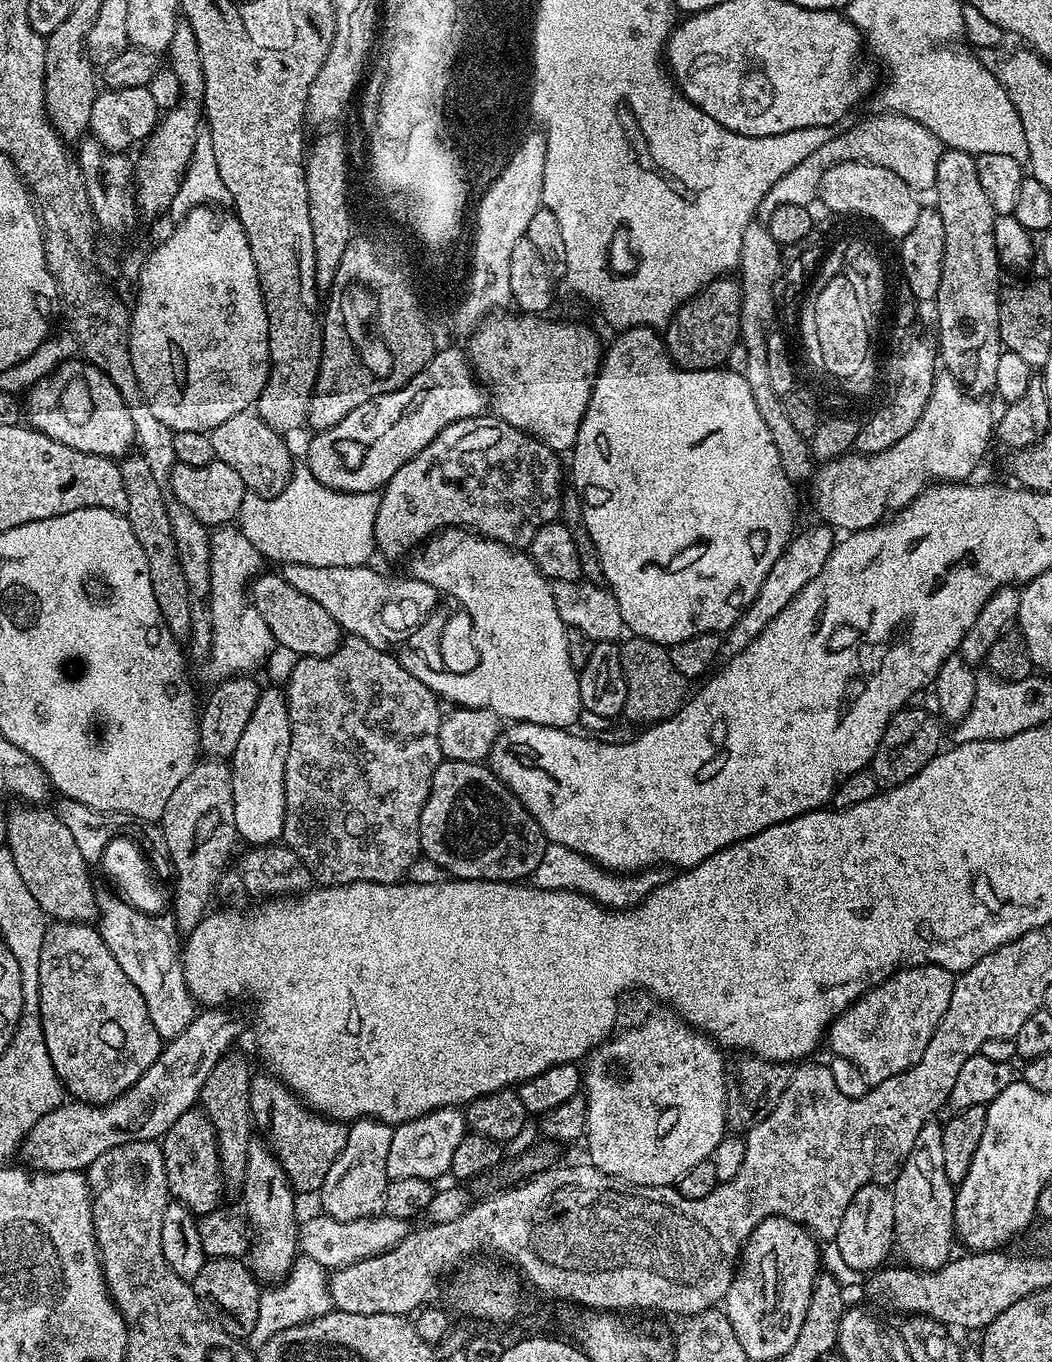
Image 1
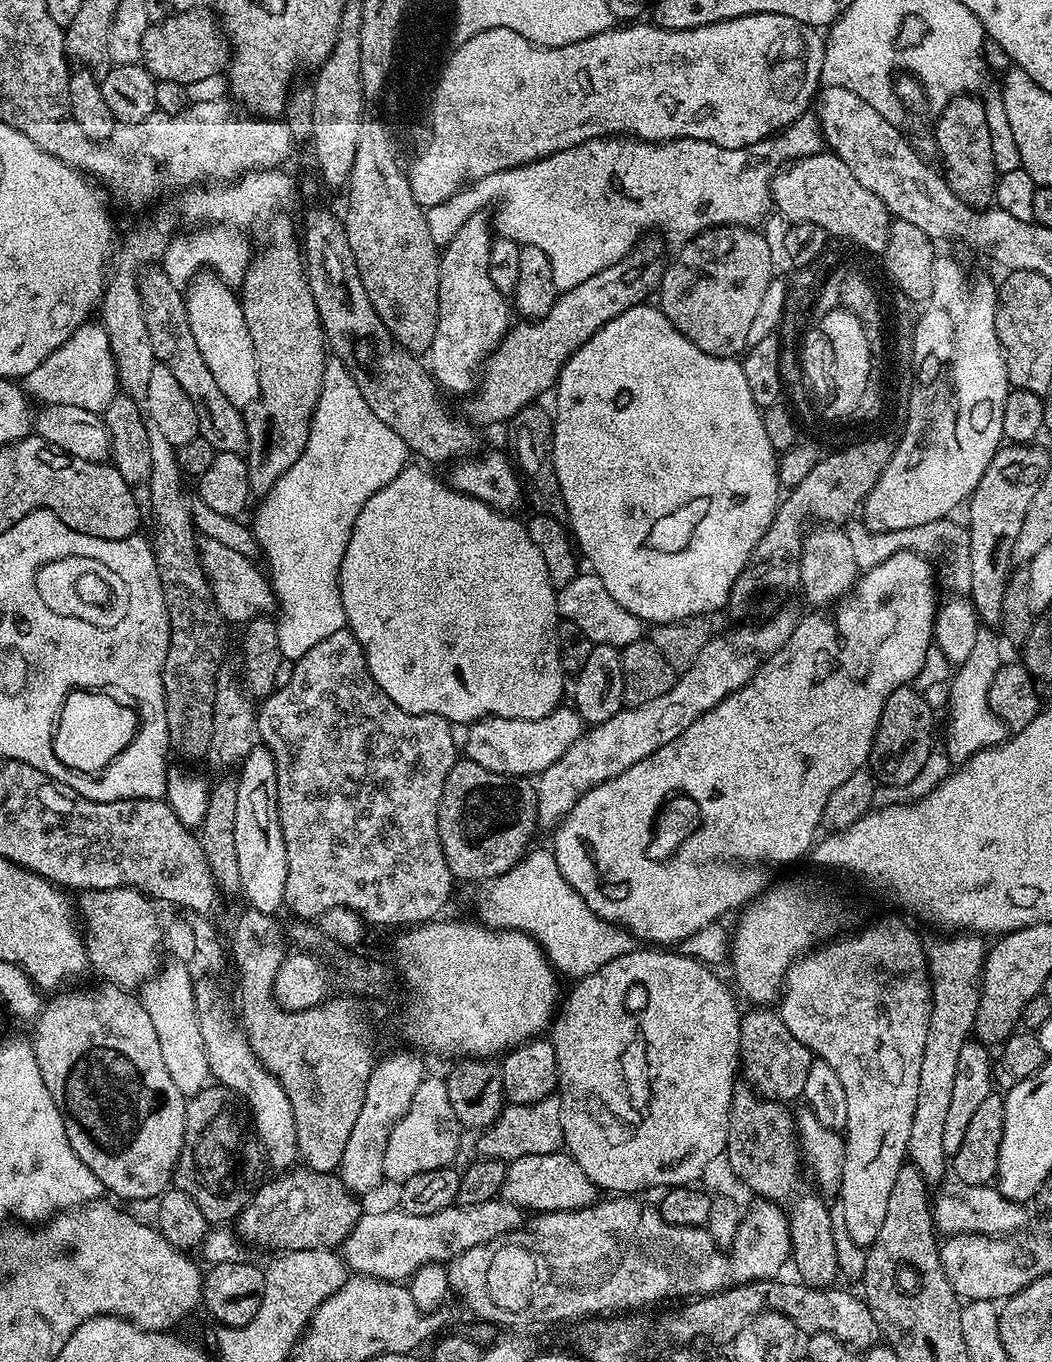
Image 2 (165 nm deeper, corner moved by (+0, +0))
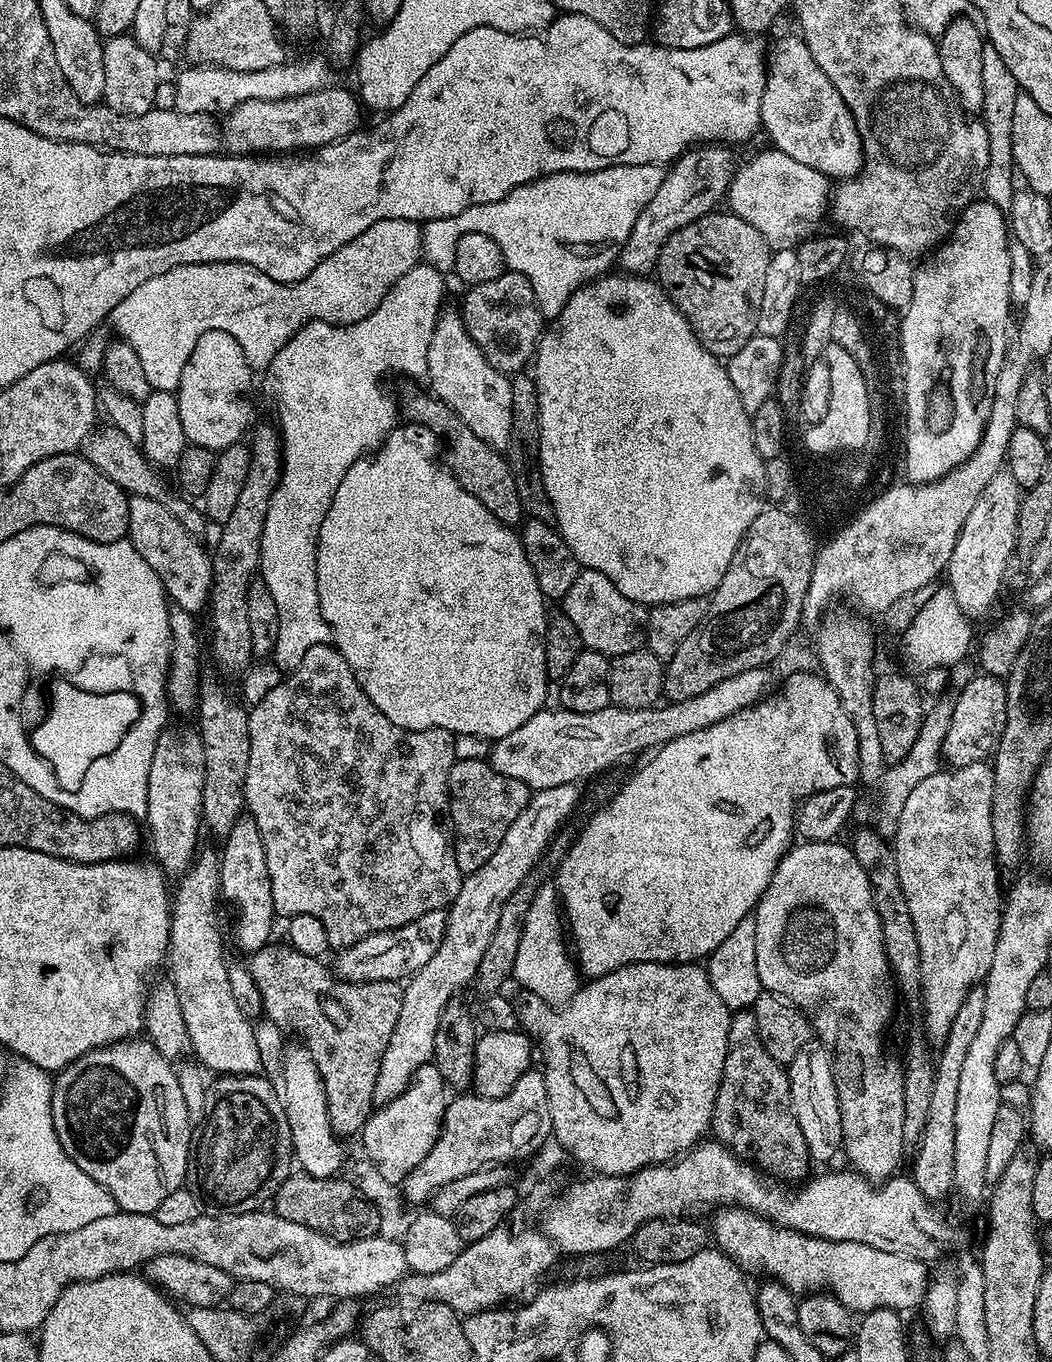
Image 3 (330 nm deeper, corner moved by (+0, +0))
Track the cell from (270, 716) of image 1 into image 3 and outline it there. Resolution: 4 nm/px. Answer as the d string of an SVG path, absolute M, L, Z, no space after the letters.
M241 814L238 822L234 822L234 830L223 837L224 852L219 853L220 858L220 891L223 899L229 900L236 907L236 944L245 954L251 954L257 949L265 947L272 936L272 920L276 911L272 905L272 891L270 890L270 874L266 870L266 850L262 848L262 834L258 834L258 826L252 817Z

